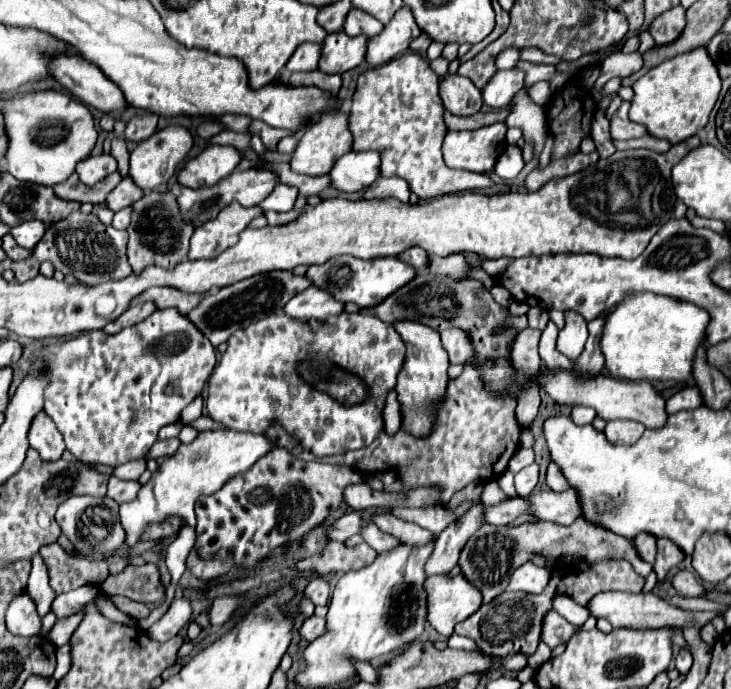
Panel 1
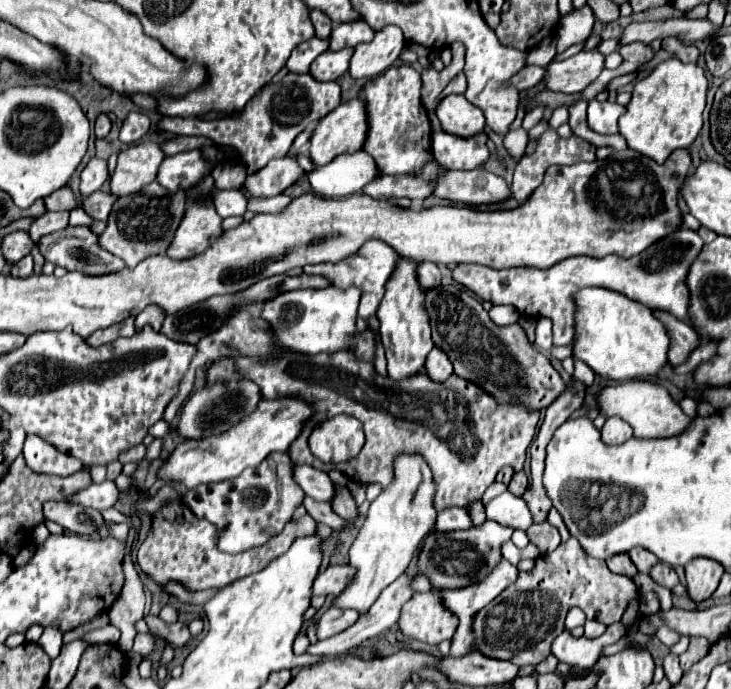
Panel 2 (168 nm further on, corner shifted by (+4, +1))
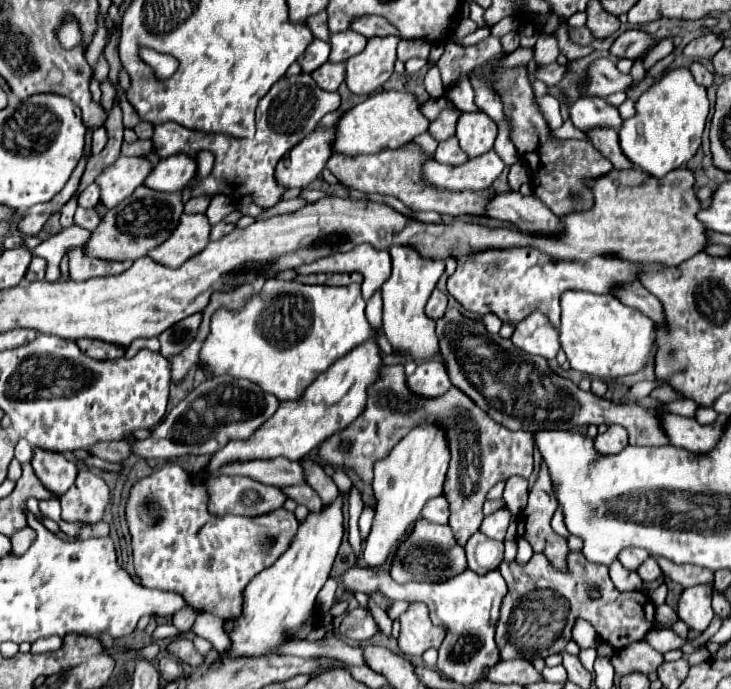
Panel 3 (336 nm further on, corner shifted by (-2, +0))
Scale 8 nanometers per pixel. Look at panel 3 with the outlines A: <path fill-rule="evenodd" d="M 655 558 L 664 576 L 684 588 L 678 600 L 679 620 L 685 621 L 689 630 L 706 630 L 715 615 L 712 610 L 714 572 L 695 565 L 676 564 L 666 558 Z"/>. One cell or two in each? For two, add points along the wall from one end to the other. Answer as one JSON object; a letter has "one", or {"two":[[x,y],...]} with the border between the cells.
{"A":{"two":[[712,583],[701,582],[684,588]]}}

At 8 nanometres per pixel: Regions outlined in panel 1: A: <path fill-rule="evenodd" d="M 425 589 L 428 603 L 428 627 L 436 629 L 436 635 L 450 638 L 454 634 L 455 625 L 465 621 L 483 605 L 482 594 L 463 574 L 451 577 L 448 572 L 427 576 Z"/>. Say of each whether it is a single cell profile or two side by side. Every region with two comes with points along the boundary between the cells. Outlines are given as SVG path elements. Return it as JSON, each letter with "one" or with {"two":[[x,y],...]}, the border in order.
{"A":"one"}

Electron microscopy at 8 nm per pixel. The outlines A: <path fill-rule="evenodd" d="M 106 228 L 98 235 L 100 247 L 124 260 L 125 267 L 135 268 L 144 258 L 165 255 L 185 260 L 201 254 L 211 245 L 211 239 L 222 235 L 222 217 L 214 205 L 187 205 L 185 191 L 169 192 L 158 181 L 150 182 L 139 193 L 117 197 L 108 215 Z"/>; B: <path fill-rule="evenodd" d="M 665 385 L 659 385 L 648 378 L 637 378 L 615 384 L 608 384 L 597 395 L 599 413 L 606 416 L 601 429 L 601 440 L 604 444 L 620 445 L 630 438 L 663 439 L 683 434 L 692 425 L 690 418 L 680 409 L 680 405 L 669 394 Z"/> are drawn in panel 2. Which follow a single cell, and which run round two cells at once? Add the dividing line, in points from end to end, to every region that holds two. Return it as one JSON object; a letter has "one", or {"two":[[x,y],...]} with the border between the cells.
{"A":{"two":[[187,205],[173,233],[171,242],[166,248],[165,254]]},"B":{"two":[[606,417],[609,415],[621,417],[631,428],[633,436]]}}

